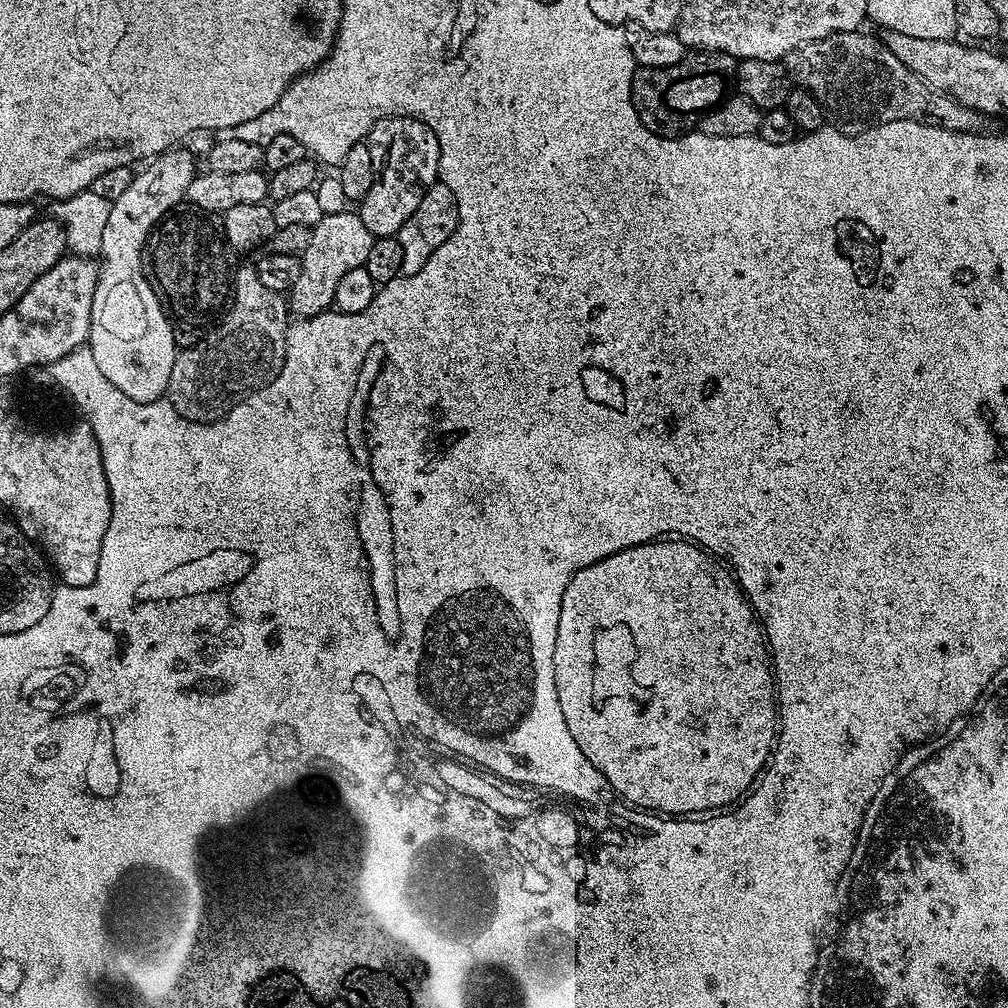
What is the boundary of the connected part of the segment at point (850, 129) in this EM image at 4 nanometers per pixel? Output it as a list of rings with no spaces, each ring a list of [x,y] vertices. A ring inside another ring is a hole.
[[[864,30],[854,32],[839,32],[830,34],[826,38],[818,38],[814,42],[795,48],[786,58],[786,67],[791,79],[799,87],[805,88],[810,94],[818,98],[824,107],[827,123],[847,136],[857,136],[868,132],[877,124],[898,122],[899,120],[913,120],[930,126],[945,128],[951,132],[968,132],[980,134],[985,131],[985,117],[975,108],[967,108],[951,96],[938,92],[923,80],[914,70],[910,70],[883,42],[883,39],[867,36]]]

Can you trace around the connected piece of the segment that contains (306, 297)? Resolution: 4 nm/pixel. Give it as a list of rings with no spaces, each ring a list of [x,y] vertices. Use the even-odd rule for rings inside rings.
[[[352,210],[338,214],[330,214],[320,219],[312,228],[310,246],[306,246],[304,255],[300,257],[300,273],[298,282],[294,282],[291,292],[287,293],[287,305],[297,317],[307,318],[327,312],[333,307],[334,286],[355,268],[363,268],[373,237],[366,230],[362,218]]]

